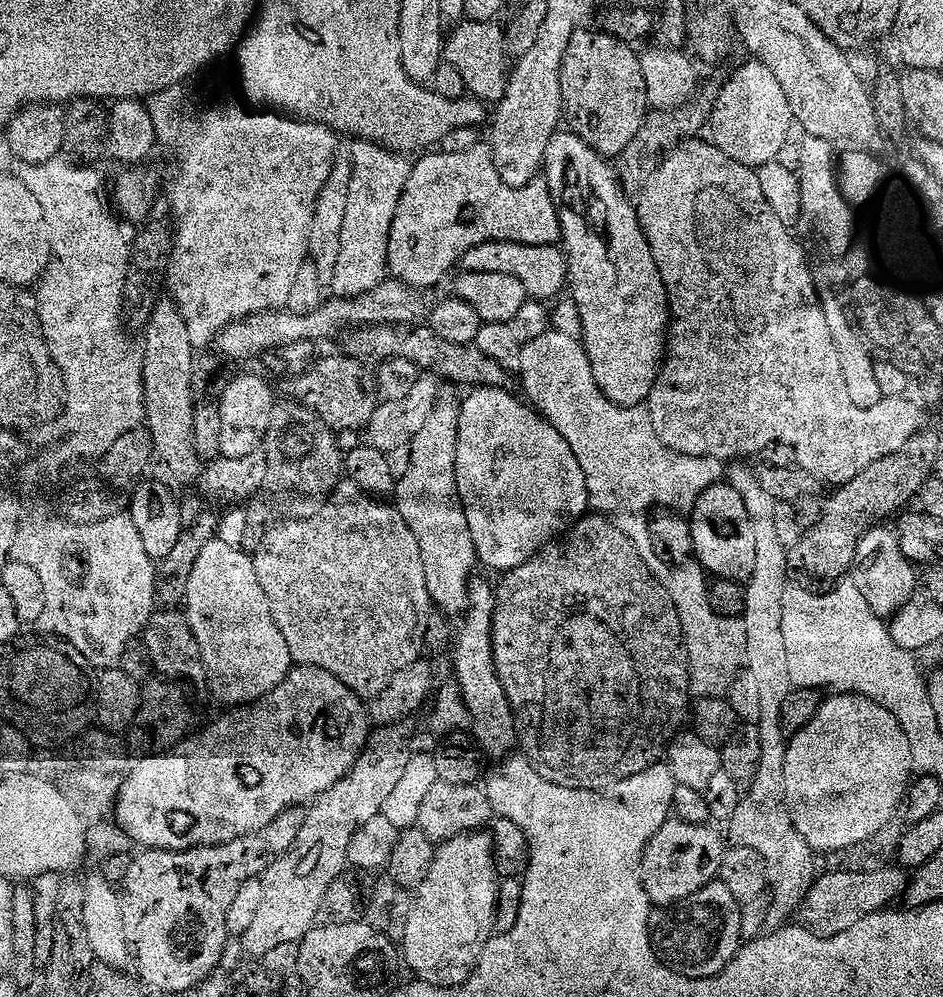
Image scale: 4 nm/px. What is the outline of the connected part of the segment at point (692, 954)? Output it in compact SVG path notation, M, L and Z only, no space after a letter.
M717 878L690 898L679 900L677 904L657 907L648 918L648 936L652 939L652 949L656 951L658 959L672 971L691 980L705 980L726 970L726 966L741 950L742 904L735 900L729 887Z

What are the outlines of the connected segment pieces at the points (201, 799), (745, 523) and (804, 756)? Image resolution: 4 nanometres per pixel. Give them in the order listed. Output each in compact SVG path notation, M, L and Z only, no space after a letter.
M293 667L287 678L263 700L237 707L229 712L232 713L222 717L217 724L210 725L201 736L193 735L191 738L185 739L175 750L169 750L163 754L145 755L140 758L144 760L138 761L137 764L135 761L131 765L130 771L123 777L120 785L120 797L116 799L114 820L122 830L126 830L130 834L133 845L144 850L157 848L163 852L185 852L191 848L212 848L216 844L225 844L243 836L263 833L264 828L270 826L270 822L274 822L274 818L278 818L278 814L282 814L282 810L311 805L316 797L322 795L326 790L330 790L330 786L334 786L334 782L338 782L352 769L354 762L367 746L370 735L370 716L366 711L365 701L354 695L342 682L338 682L338 678L334 678L334 674L321 668Z
M727 482L711 484L691 508L690 523L694 534L694 556L705 573L713 572L711 575L721 580L749 580L754 574L754 530L750 526L750 514L746 514L746 505L742 503L742 494L738 494L738 490L734 490Z
M832 694L821 703L818 714L804 727L804 731L791 737L786 750L786 790L784 798L792 821L806 838L813 853L827 854L846 850L857 842L866 842L870 834L878 834L882 826L893 823L896 807L905 799L914 776L910 742L894 714L876 700L866 696Z

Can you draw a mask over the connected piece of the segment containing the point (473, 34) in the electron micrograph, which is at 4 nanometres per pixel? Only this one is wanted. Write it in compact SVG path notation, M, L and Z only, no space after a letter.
M465 18L453 27L453 31L449 31L444 44L445 63L457 66L462 73L462 79L468 87L468 96L482 100L488 106L499 104L508 89L510 75L510 53L506 32L498 25L496 20L478 22Z

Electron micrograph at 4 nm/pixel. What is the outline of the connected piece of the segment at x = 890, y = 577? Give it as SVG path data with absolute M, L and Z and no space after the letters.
M888 526L872 528L858 542L858 554L852 563L850 579L862 590L862 598L866 598L866 606L874 610L874 614L881 618L895 616L906 602L918 592L918 572L912 561L906 558L900 545L900 537Z

